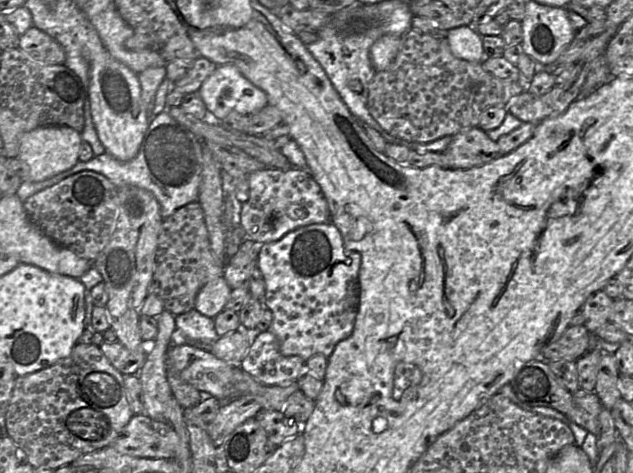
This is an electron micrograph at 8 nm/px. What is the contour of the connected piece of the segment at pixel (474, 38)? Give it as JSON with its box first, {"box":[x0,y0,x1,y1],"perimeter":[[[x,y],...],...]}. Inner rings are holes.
{"box":[446,25,485,63],"perimeter":[[[473,25],[450,29],[446,39],[456,58],[472,63],[482,63],[485,60],[482,36]]]}

